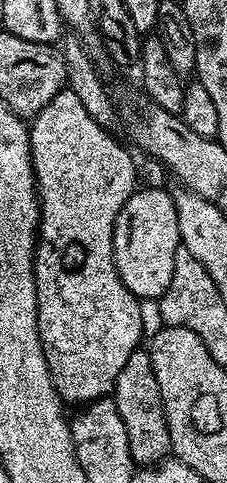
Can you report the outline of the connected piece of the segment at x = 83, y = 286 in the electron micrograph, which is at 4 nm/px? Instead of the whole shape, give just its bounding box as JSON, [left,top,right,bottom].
[29,90,143,406]

